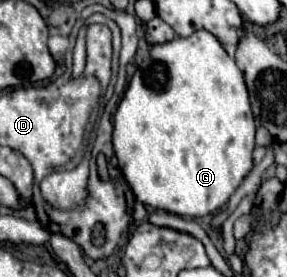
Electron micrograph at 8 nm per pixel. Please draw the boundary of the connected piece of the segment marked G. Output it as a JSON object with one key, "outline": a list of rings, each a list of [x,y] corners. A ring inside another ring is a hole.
{"outline":[[[201,29],[201,31],[193,33],[191,37],[185,37],[185,39],[177,37],[169,43],[151,47],[151,67],[149,67],[149,71],[147,69],[137,69],[137,73],[133,75],[117,111],[115,111],[115,117],[113,117],[113,147],[115,147],[115,155],[119,159],[119,167],[125,175],[125,179],[127,179],[127,183],[131,185],[137,201],[141,201],[143,205],[149,205],[149,207],[155,207],[155,209],[165,209],[167,213],[181,215],[181,217],[205,217],[205,215],[211,215],[211,213],[219,211],[229,201],[229,197],[237,191],[241,181],[253,169],[255,117],[251,115],[251,103],[249,103],[249,93],[247,93],[247,87],[245,87],[243,73],[239,71],[235,61],[227,55],[227,51],[223,49],[223,45],[217,41],[215,35]]]}

